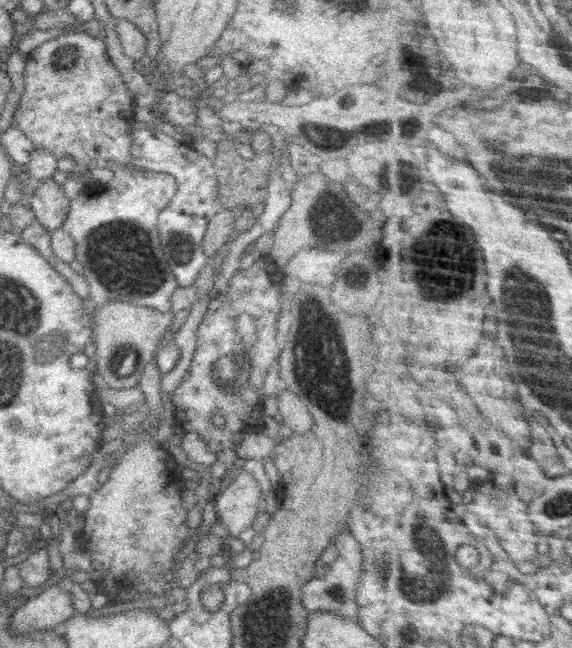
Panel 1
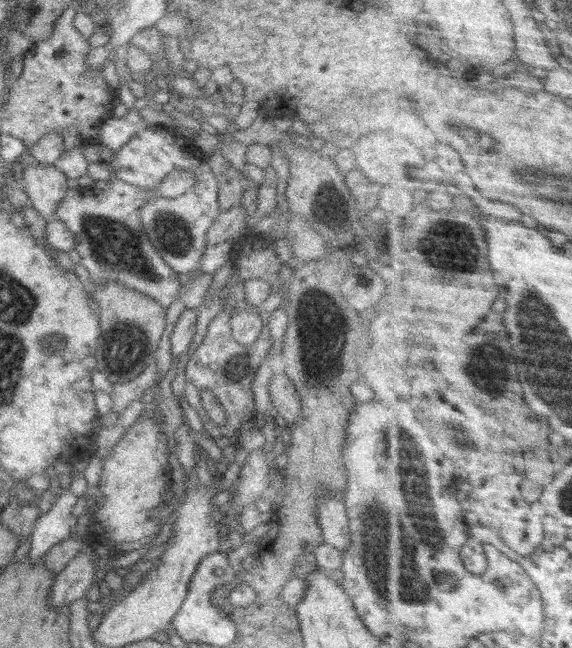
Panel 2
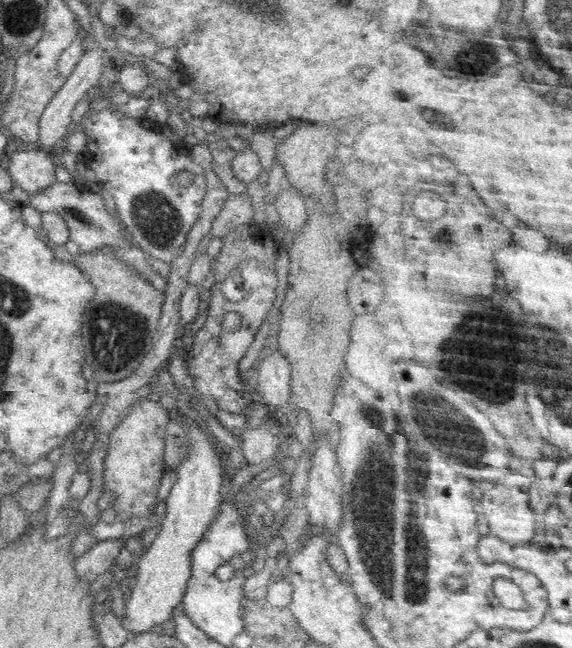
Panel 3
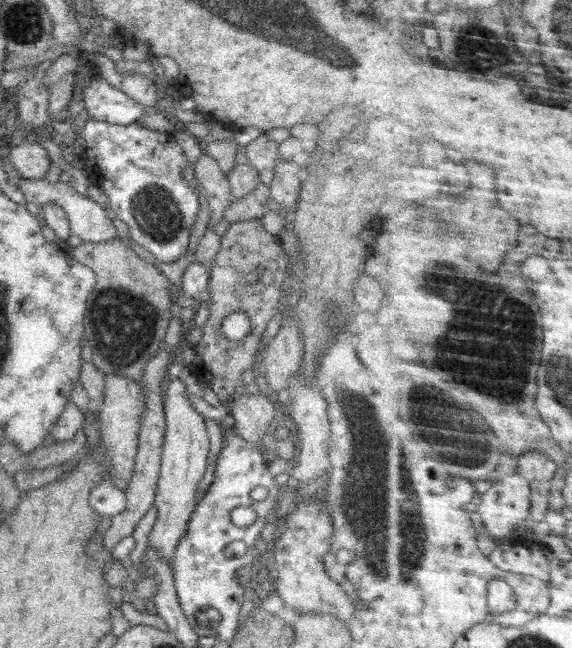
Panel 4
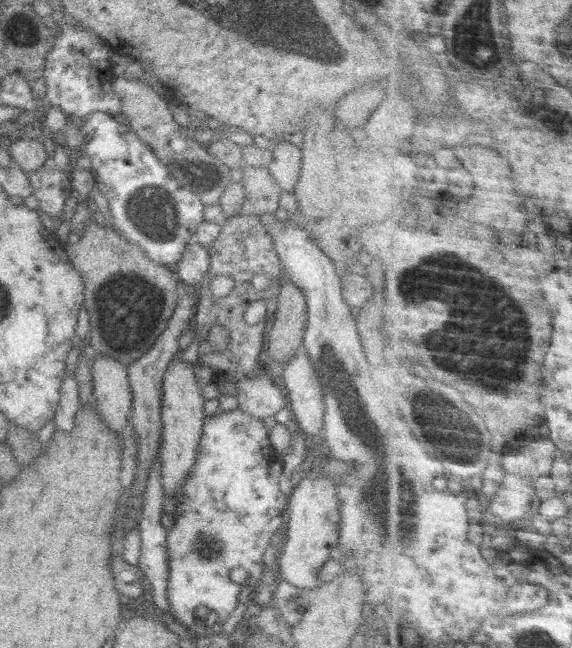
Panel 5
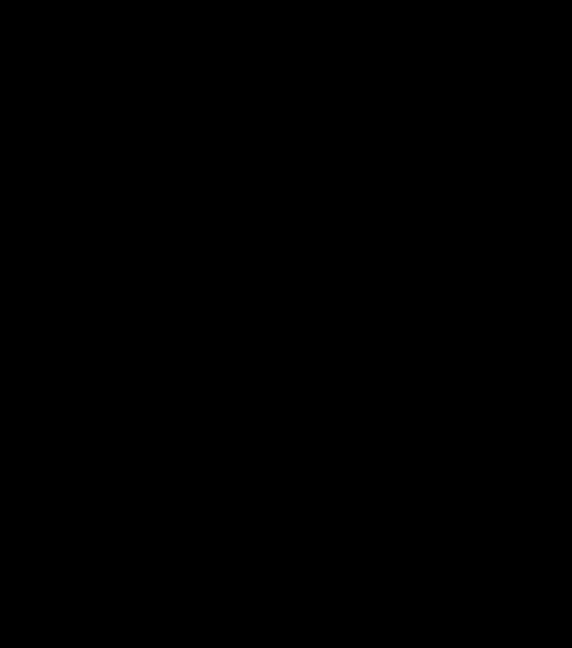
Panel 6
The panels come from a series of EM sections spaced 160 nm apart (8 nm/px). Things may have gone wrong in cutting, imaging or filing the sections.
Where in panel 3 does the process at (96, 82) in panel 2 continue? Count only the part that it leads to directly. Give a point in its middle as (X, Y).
(37, 80)

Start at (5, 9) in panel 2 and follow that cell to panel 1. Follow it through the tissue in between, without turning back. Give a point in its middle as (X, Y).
(0, 24)

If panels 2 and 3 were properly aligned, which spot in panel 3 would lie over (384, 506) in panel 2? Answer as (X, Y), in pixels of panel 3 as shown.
(389, 507)

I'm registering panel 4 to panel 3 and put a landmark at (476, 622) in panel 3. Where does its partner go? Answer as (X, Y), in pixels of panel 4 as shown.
(471, 621)

